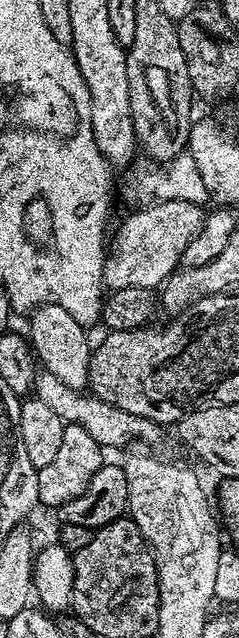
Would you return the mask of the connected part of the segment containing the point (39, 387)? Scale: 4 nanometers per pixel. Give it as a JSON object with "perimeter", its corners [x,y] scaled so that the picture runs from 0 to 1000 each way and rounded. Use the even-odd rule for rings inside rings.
{"perimeter":[[[192,582],[151,583],[138,622],[142,627],[201,635],[234,650],[255,650],[272,663],[356,669],[356,676],[372,676],[372,682],[389,682],[389,688],[406,688],[406,694],[435,701],[531,697],[561,685],[586,685],[598,691],[649,691],[674,679],[674,669],[657,661],[590,657],[573,650],[540,650],[540,644],[506,644],[506,638],[439,632],[418,622],[351,619],[335,611],[255,600],[238,588]]]}

